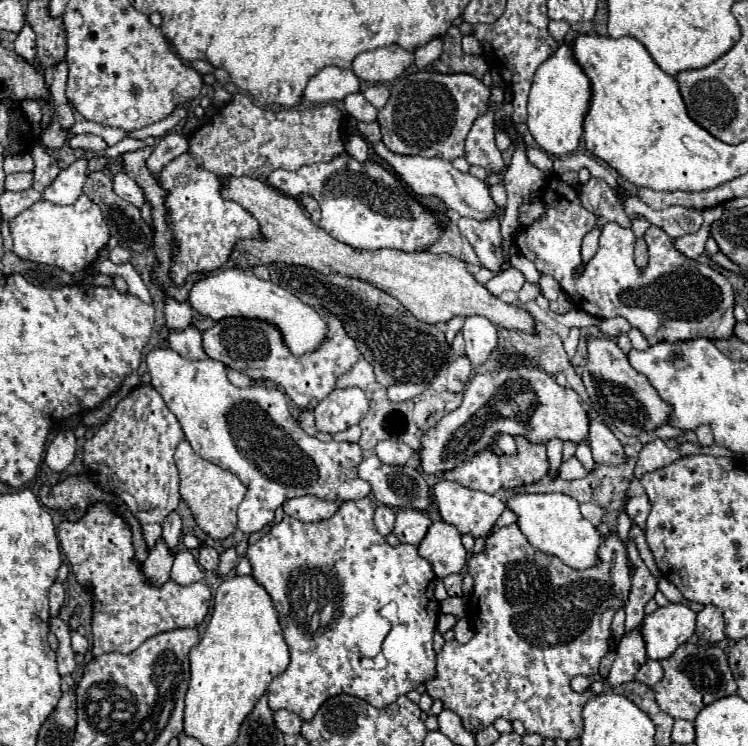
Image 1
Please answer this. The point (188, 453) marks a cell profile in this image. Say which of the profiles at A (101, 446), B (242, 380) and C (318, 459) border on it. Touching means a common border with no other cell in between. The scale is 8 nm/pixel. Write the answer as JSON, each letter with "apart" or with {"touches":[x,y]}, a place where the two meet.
{"A":{"touches":[177,469]},"B":"apart","C":{"touches":[221,468]}}

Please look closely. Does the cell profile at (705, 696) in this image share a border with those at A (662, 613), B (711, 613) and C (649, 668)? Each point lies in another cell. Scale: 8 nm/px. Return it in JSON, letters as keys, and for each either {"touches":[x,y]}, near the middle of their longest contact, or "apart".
{"A":{"touches":[675,649]},"B":{"touches":[710,643]},"C":{"touches":[662,674]}}

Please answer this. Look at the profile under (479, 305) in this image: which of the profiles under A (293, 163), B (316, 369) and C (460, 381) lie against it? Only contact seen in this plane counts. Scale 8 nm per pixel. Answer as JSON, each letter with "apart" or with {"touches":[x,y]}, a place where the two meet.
{"A":{"touches":[243,208]},"B":"apart","C":"apart"}

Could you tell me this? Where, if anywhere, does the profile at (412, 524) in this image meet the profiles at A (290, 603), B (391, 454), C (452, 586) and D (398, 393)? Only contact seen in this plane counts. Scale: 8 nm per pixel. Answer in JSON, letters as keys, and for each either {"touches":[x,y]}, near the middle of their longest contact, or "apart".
{"A":{"touches":[409,544]},"B":"apart","C":"apart","D":"apart"}

